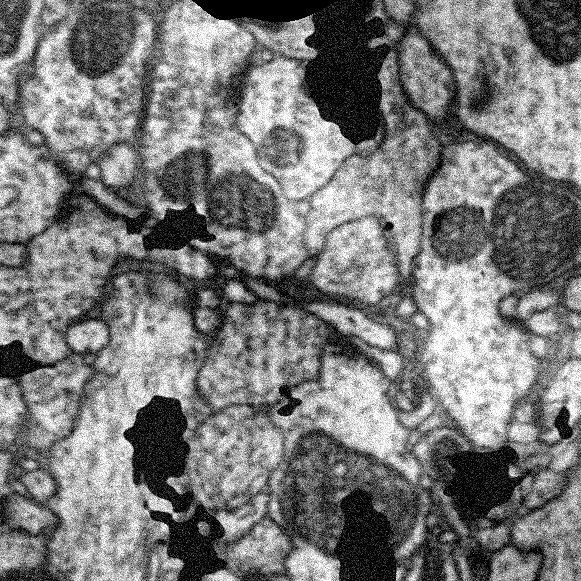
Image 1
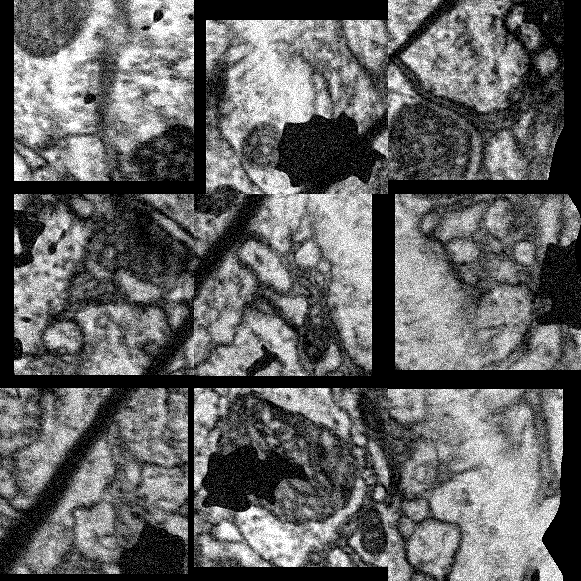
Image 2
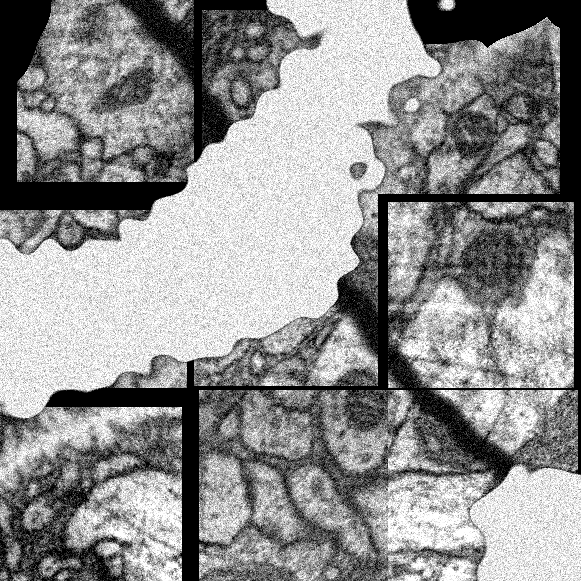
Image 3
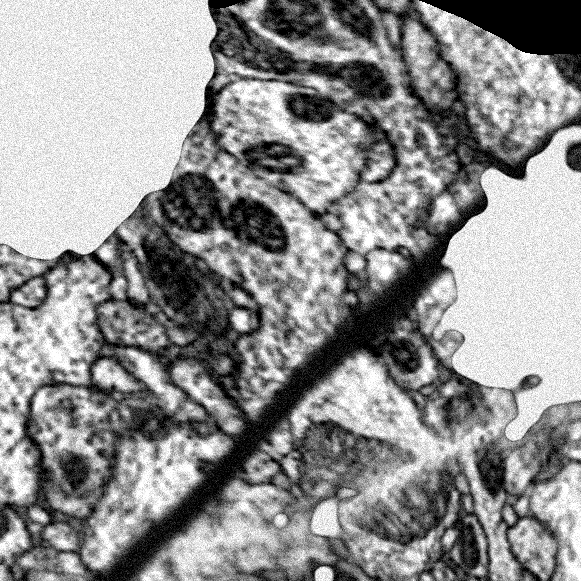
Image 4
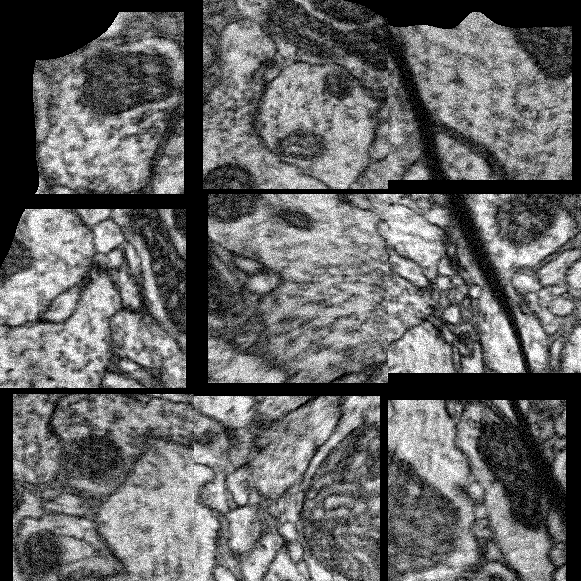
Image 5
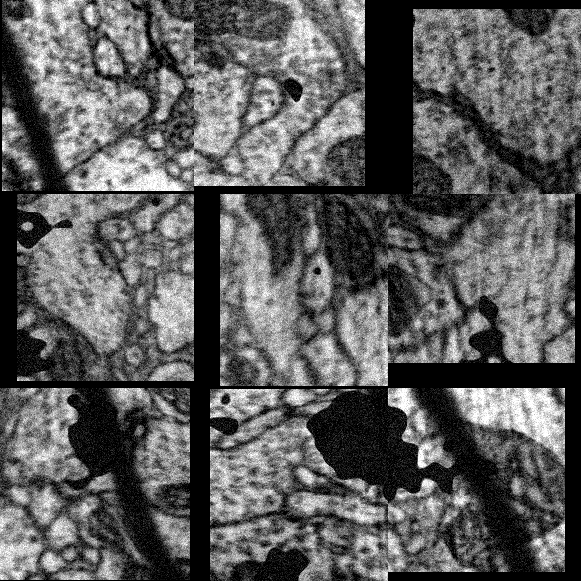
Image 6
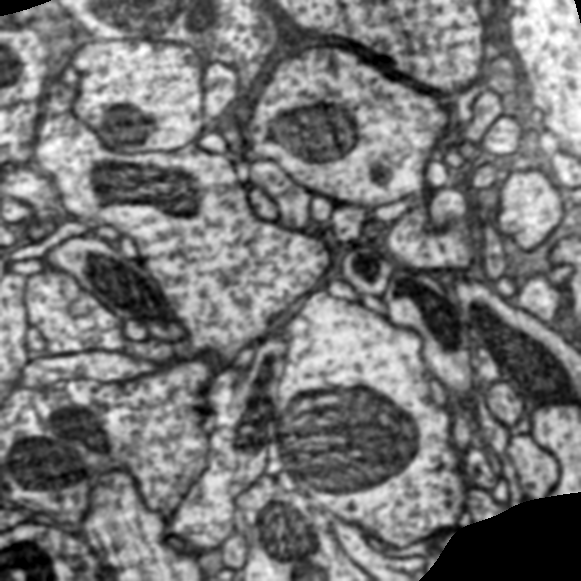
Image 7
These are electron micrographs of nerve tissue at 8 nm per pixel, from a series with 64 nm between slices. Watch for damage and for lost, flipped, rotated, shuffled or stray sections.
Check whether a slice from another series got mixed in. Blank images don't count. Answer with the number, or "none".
3

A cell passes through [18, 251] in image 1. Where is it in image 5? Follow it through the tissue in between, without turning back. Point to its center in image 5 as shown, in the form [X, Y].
[62, 308]

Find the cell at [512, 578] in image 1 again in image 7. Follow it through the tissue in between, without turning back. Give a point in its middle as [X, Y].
[538, 471]

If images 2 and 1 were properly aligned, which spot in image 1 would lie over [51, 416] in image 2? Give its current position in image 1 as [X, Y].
[89, 416]

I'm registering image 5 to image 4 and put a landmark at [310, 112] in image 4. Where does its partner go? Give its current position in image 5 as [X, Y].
[339, 89]

